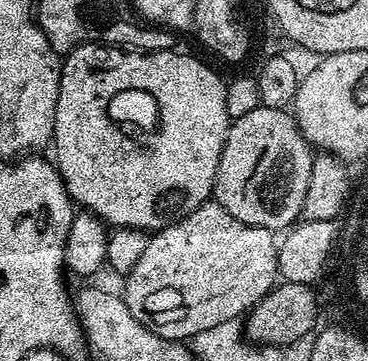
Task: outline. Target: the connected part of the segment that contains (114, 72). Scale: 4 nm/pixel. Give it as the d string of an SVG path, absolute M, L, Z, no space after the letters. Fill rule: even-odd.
M89 41L83 45L77 45L73 51L67 52L62 59L62 70L60 73L60 84L58 85L58 105L54 113L54 129L52 130L52 143L56 147L56 156L54 162L57 171L64 179L64 184L68 190L68 194L83 210L93 211L99 219L103 219L105 223L113 228L117 227L133 227L134 229L142 229L149 233L161 231L164 227L169 227L172 223L184 219L190 213L194 213L194 209L198 209L202 204L209 202L213 198L212 190L214 189L214 181L218 173L218 161L222 157L222 149L226 145L226 137L228 136L229 118L226 113L226 83L220 80L220 75L212 67L207 67L200 59L195 59L192 55L179 55L179 50L171 51L149 51L147 53L139 49L125 49L120 45L101 45L99 42ZM136 87L138 89L150 89L150 93L154 95L154 121L150 125L144 125L142 121L142 105L138 105L136 101ZM126 105L138 105L140 113L128 113L124 107ZM132 135L144 135L148 137L148 149L142 149L142 143L146 145L146 141L140 141L140 137Z

